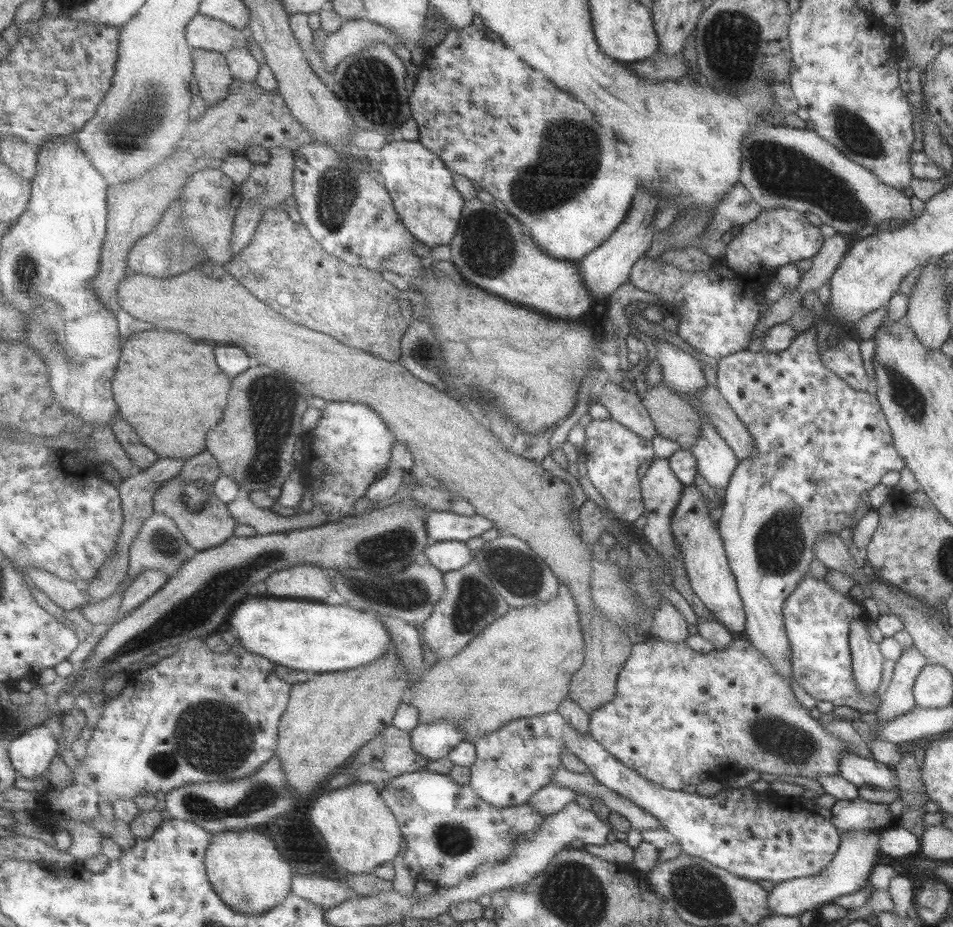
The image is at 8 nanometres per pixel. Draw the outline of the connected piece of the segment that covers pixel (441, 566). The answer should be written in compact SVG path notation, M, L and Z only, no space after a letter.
M436 541L423 554L441 572L459 570L474 559L474 552L463 541Z

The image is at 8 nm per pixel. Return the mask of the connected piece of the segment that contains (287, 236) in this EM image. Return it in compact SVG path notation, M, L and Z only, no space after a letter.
M286 207L269 209L260 219L253 240L224 267L247 286L259 300L267 302L271 308L275 308L279 314L287 316L289 320L309 326L311 330L331 334L337 340L345 342L347 346L366 350L373 356L384 358L389 362L401 360L401 341L415 316L415 306L407 296L408 292L399 290L389 280L385 280L379 270L351 266L329 254L302 222L297 222L289 216Z

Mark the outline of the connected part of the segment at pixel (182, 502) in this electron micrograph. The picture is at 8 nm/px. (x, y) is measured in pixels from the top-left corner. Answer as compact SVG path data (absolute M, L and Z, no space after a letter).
M179 475L155 491L154 513L175 520L189 544L199 551L223 544L233 537L235 526L239 525L237 520L233 519L228 504L216 496L214 484L201 480L183 482Z

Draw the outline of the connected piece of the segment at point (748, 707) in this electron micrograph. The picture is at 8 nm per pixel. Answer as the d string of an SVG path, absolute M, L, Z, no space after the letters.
M645 631L644 640L632 644L630 655L626 658L623 668L620 669L619 676L616 678L614 697L588 714L588 732L591 739L604 746L609 754L612 754L627 768L633 769L639 773L639 776L669 790L679 790L688 784L697 785L706 780L706 773L712 769L713 772L725 770L728 775L755 770L759 773L787 774L787 776L803 776L803 778L816 780L819 775L838 775L838 758L843 753L851 753L846 750L845 745L839 744L831 732L821 728L819 720L811 718L806 708L801 706L793 695L788 682L766 660L762 652L757 650L753 643L744 636L734 636L727 646L721 647L719 650L713 649L708 653L700 653L688 647L686 641L664 641L656 639Z

